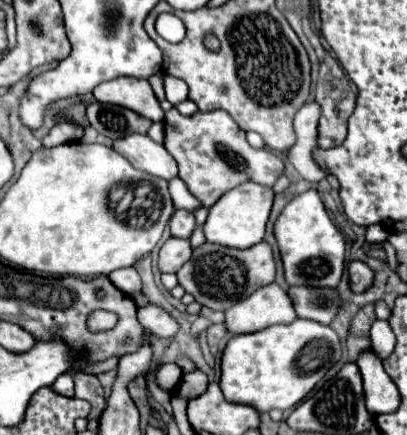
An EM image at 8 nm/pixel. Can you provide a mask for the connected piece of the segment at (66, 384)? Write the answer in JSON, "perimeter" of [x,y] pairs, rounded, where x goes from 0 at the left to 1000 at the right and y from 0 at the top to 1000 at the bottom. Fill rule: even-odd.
{"perimeter":[[[150,860],[135,878],[130,878],[130,897],[145,901],[150,910],[179,910],[179,869],[170,860]]]}

